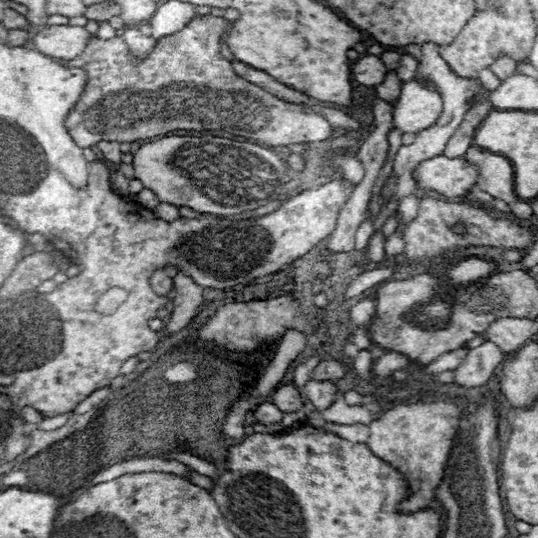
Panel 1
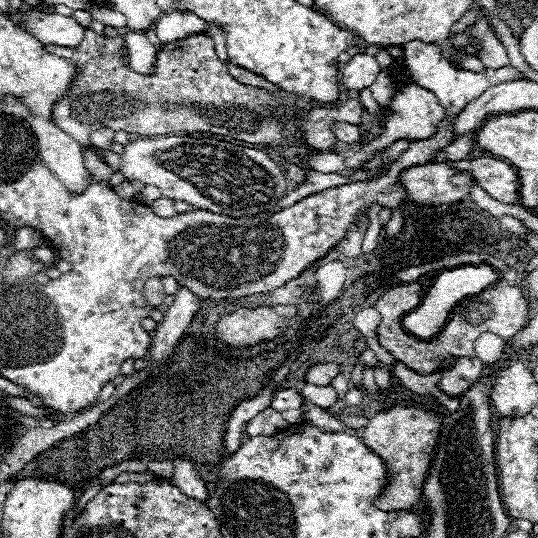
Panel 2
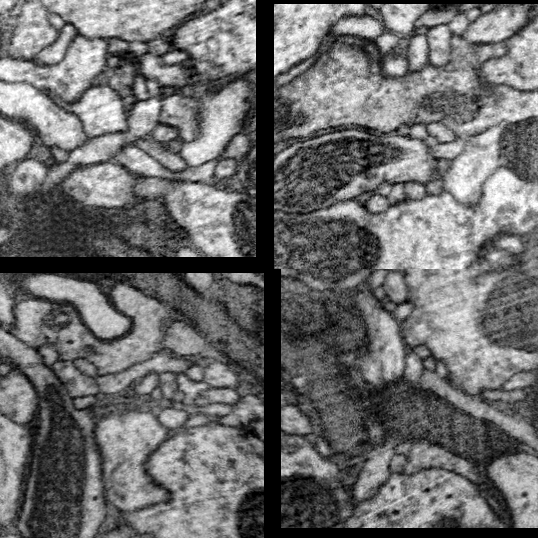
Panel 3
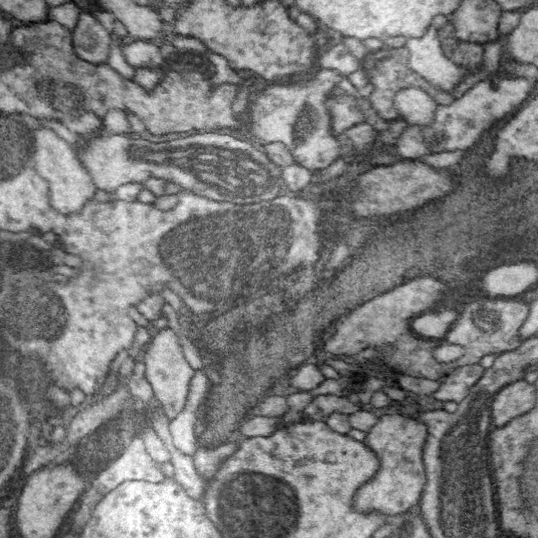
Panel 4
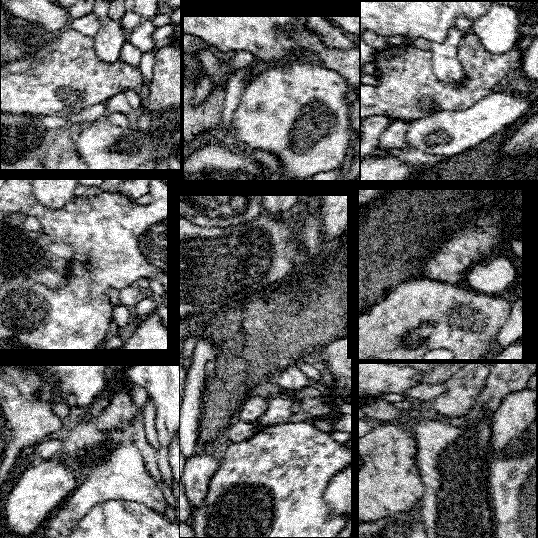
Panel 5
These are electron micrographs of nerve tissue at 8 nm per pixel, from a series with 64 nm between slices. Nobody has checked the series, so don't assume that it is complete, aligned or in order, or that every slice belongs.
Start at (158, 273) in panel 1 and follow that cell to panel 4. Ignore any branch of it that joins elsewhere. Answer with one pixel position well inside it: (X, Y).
(152, 308)

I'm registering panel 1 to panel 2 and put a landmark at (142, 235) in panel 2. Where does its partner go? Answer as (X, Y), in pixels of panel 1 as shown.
(146, 237)

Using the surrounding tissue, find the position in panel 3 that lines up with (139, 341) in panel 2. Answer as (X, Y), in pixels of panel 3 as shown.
(409, 331)

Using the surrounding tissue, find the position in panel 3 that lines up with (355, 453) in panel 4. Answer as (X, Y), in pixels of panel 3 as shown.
(178, 453)

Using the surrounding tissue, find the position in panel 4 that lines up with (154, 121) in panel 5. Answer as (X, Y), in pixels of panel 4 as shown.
(160, 135)

